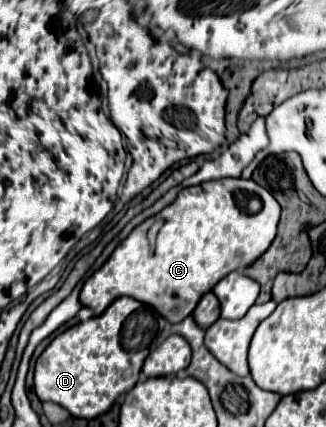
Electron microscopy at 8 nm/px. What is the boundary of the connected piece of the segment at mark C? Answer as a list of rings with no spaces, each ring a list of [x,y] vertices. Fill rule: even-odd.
[[[220,179],[220,181],[208,181],[204,185],[186,187],[174,203],[164,207],[162,215],[156,215],[152,221],[144,221],[138,225],[126,241],[122,241],[112,257],[92,275],[86,279],[82,287],[82,305],[90,307],[94,315],[102,315],[108,305],[118,297],[132,297],[140,303],[146,303],[154,307],[166,321],[180,323],[182,319],[190,317],[196,309],[202,295],[214,289],[214,285],[226,277],[232,271],[242,271],[250,263],[254,263],[260,255],[264,255],[270,247],[270,243],[276,237],[276,225],[280,219],[280,205],[278,201],[258,183],[252,179]],[[156,219],[162,219],[164,225],[158,231],[154,251],[150,253],[150,241],[148,241],[148,229]]]

